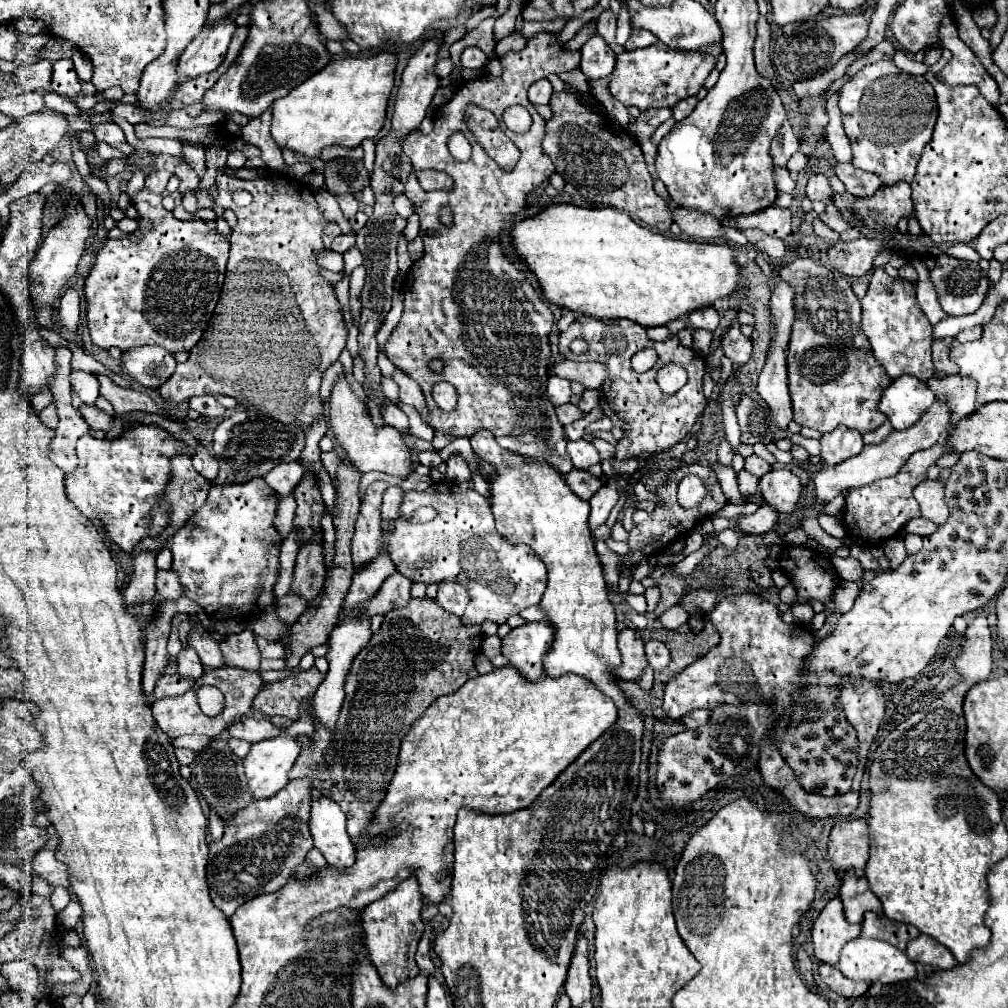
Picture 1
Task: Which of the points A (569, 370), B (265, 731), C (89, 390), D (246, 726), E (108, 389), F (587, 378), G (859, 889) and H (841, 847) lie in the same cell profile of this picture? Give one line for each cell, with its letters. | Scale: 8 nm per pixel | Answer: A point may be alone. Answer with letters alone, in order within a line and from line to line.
A F
B D
C
E
G
H

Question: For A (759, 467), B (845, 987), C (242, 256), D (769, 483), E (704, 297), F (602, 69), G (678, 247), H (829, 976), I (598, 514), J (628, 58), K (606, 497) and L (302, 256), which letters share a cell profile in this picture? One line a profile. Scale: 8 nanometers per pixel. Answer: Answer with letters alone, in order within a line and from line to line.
A
B H
C L
D
E G
F
I K
J

